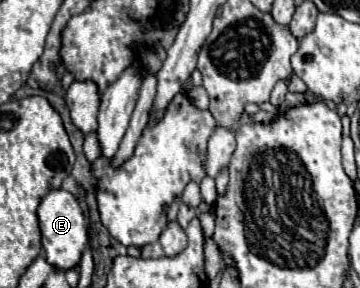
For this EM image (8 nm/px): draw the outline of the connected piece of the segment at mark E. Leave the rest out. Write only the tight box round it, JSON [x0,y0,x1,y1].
[37,189,89,271]

